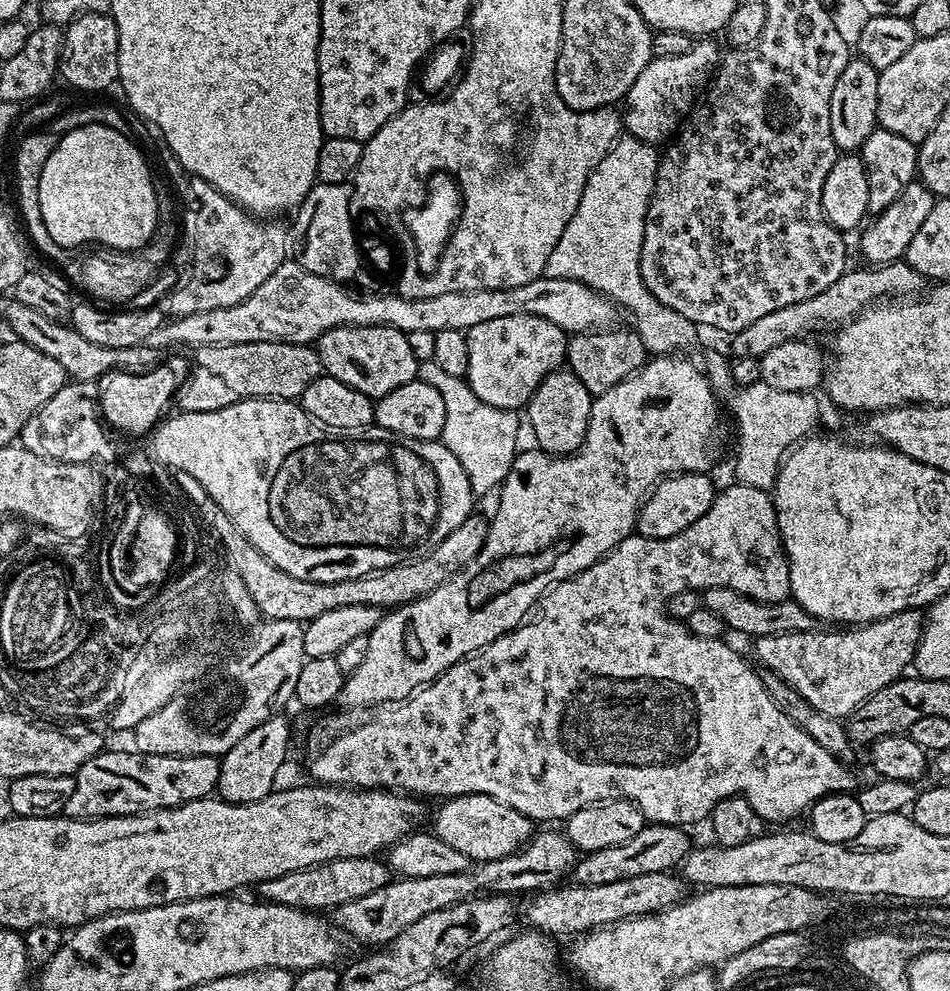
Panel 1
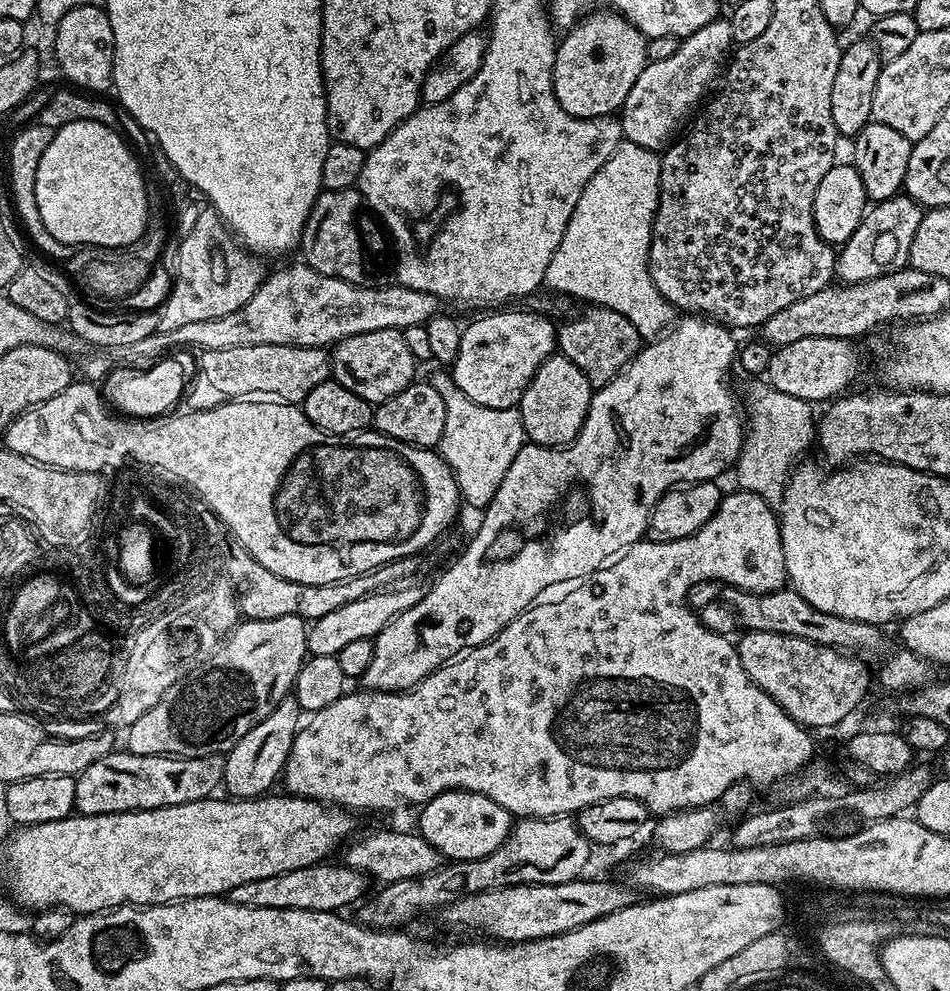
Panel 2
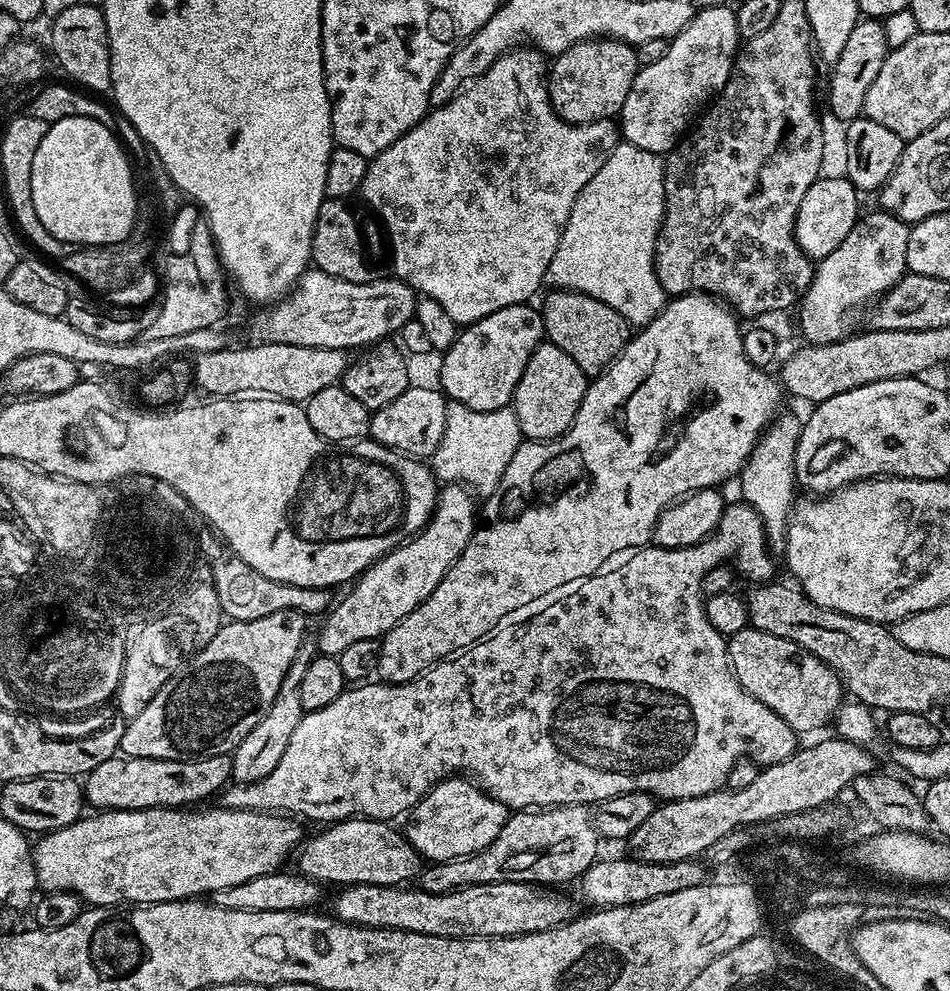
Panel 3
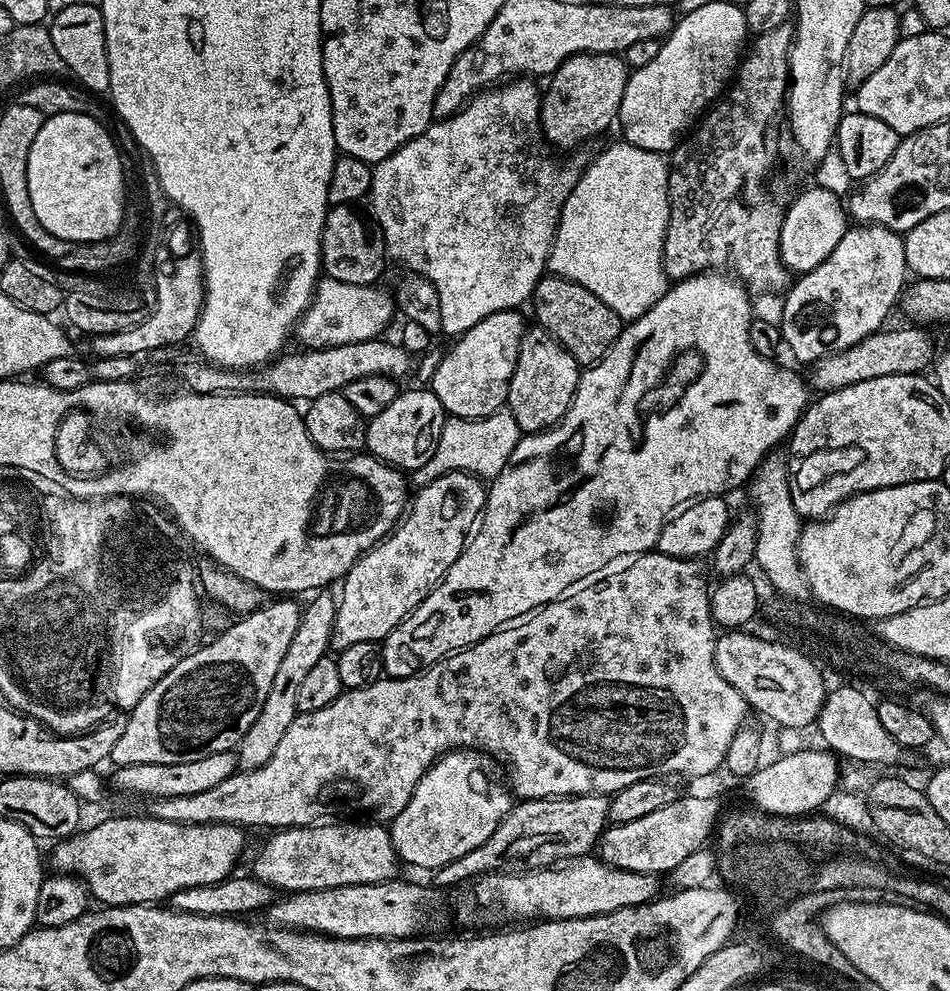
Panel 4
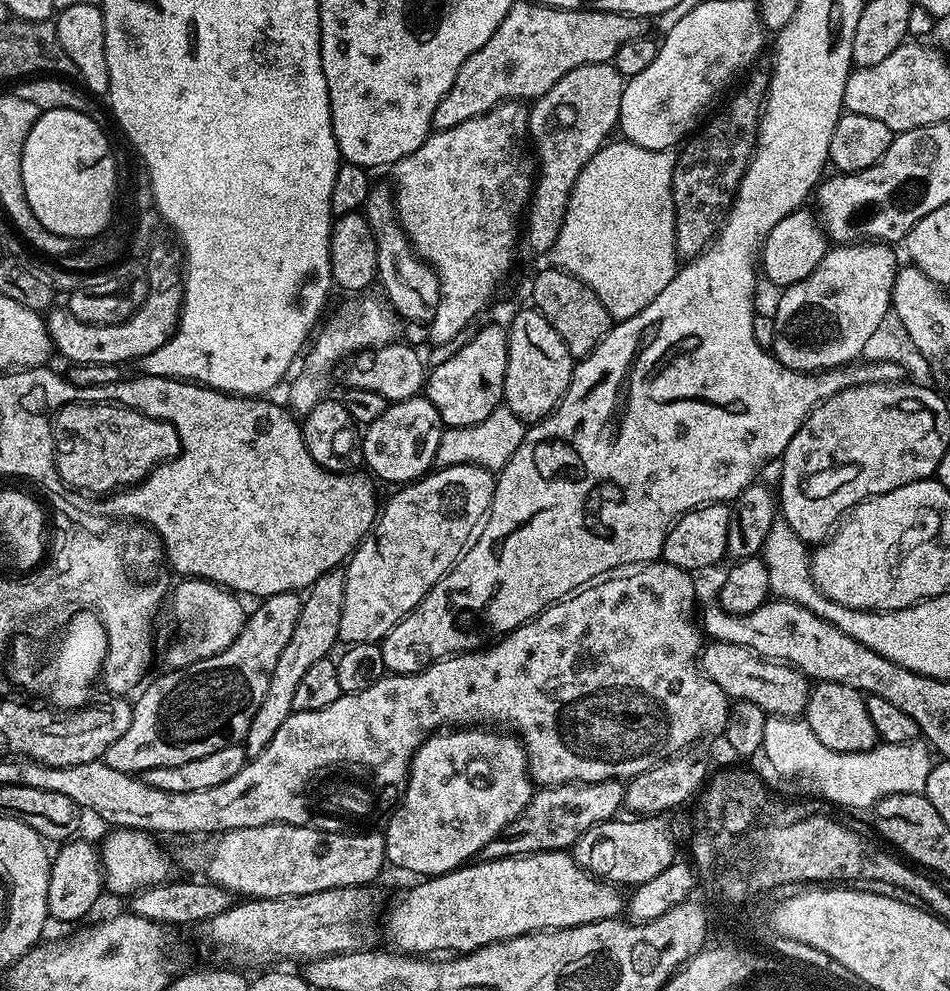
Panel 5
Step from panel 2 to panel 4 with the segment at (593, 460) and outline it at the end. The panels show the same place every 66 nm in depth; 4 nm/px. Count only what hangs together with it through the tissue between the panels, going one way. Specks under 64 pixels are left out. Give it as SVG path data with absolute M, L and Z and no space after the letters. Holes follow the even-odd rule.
M716 270L699 272L696 276L675 281L668 293L654 302L646 314L623 325L620 336L609 346L605 355L596 364L581 371L570 410L566 410L560 422L544 432L521 435L518 446L514 446L514 454L510 454L510 462L506 462L495 480L491 481L478 527L471 533L454 566L450 566L432 593L382 641L384 670L389 677L415 676L417 672L431 668L453 652L477 644L479 640L485 640L490 634L527 617L551 600L557 600L567 588L574 586L574 582L603 573L619 556L631 558L642 552L653 551L658 542L658 534L662 534L662 526L677 510L693 500L701 500L704 496L724 496L731 488L749 483L752 473L764 457L791 437L793 428L810 403L810 388L805 377L803 380L798 373L783 368L776 360L762 358L762 354L750 346L750 326L754 313L748 299L748 289L731 275Z

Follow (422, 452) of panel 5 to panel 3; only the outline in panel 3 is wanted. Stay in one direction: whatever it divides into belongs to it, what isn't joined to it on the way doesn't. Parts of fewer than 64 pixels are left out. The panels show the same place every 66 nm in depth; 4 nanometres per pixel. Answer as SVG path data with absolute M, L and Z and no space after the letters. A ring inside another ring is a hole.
M408 387L405 392L398 394L398 398L394 398L394 402L371 413L371 439L396 452L403 452L406 456L431 458L438 442L442 442L448 405L449 401L439 387L430 389Z

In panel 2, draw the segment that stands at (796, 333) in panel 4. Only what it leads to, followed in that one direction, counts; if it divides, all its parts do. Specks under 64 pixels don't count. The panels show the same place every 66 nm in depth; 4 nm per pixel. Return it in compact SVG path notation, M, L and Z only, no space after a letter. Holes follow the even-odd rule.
M897 194L889 200L873 203L862 218L858 230L854 230L854 234L850 234L850 238L839 249L836 276L844 284L854 284L909 267L910 242L914 242L914 234L924 213L925 209L907 194Z

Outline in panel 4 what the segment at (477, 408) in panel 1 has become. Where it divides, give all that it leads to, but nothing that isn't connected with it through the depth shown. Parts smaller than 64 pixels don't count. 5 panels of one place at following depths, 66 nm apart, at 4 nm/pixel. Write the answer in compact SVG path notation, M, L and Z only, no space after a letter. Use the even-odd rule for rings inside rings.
M507 410L483 416L481 420L448 416L442 426L442 434L438 434L438 446L434 446L434 454L430 454L430 462L415 469L417 485L429 484L434 478L442 478L442 474L451 472L468 472L485 482L491 482L506 466L506 462L510 462L510 454L514 454L514 446L518 446L521 435L518 422L514 422L511 412Z

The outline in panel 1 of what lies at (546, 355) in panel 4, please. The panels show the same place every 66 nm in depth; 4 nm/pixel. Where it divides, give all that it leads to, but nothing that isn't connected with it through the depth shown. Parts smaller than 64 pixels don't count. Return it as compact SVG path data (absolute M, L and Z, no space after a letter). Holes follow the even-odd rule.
M557 370L550 373L528 399L526 424L532 427L532 436L536 439L535 447L551 456L570 456L582 446L586 430L590 426L590 410L594 397L569 370Z

